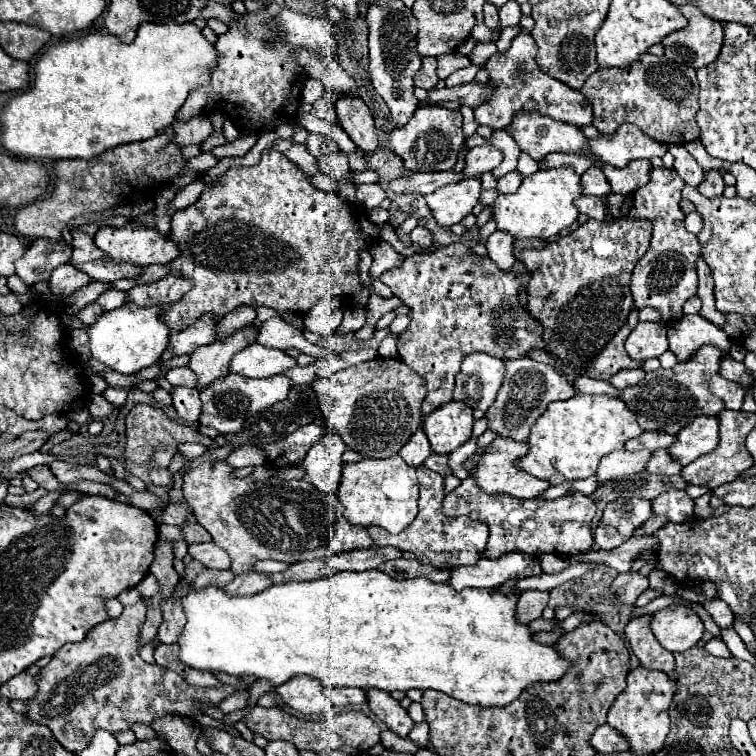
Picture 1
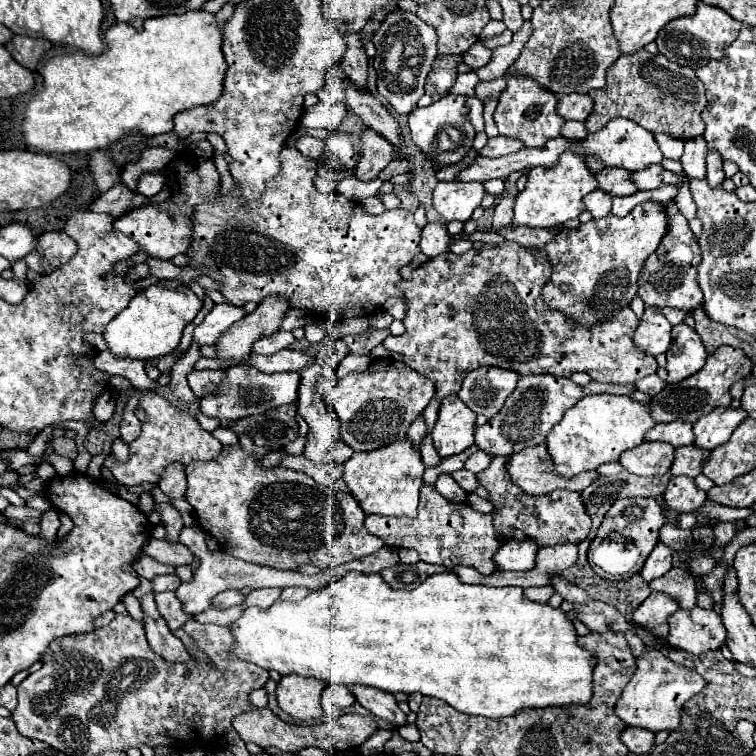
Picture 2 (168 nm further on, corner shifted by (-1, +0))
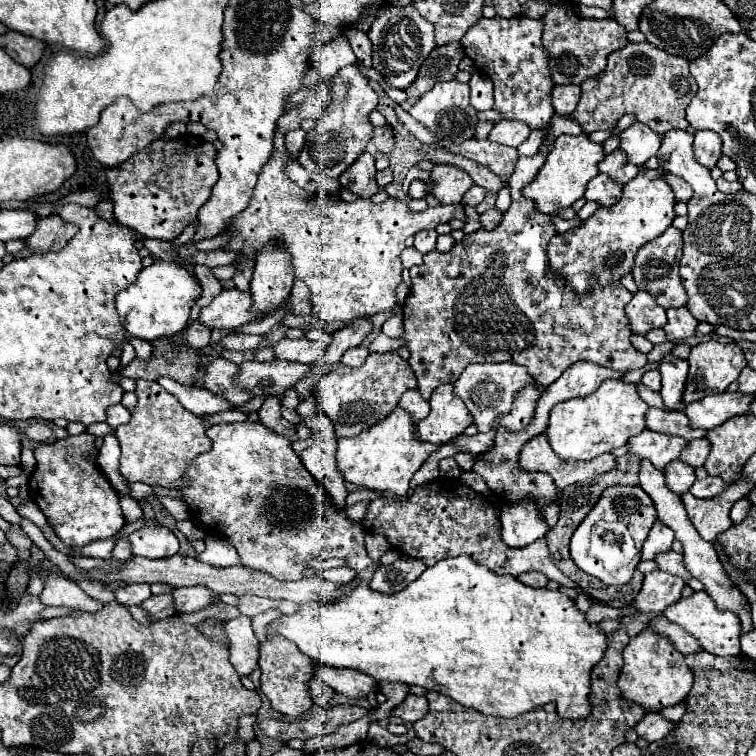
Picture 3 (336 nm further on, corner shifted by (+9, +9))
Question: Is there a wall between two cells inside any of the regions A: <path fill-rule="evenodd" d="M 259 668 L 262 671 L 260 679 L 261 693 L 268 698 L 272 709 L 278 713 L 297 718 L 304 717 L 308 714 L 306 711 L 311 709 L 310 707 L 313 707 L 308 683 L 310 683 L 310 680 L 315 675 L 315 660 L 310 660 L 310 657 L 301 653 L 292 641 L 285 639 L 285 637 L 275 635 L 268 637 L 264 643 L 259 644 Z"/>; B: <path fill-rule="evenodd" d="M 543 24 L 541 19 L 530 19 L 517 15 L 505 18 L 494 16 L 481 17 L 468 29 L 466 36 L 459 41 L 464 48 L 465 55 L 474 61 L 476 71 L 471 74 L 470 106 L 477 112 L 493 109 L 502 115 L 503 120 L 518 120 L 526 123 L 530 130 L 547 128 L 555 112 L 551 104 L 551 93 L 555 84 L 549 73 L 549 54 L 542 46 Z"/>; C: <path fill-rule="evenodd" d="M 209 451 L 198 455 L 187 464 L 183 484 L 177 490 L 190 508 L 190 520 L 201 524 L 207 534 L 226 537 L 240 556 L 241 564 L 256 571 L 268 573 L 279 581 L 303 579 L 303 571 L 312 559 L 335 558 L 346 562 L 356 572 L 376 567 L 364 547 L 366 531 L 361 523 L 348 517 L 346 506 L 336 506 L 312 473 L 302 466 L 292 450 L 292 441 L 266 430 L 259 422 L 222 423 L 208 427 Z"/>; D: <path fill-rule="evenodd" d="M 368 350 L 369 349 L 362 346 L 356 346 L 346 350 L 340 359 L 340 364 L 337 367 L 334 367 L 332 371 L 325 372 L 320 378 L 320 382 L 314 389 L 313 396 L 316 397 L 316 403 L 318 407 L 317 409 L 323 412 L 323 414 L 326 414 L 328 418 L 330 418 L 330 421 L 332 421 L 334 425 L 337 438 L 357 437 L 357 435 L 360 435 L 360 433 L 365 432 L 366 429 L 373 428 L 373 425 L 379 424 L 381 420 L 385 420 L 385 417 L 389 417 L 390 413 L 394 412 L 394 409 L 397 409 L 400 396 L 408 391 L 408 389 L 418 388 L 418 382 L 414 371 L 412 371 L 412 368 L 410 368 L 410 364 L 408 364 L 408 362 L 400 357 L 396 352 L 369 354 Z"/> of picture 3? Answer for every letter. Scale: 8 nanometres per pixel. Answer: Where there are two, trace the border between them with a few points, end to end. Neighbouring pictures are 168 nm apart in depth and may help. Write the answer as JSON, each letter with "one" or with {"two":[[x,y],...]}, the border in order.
{"A":"one","B":{"two":[[476,68],[479,68],[491,81],[493,94],[492,108]]},"C":"one","D":{"two":[[368,353],[364,362],[355,367],[340,364]]}}

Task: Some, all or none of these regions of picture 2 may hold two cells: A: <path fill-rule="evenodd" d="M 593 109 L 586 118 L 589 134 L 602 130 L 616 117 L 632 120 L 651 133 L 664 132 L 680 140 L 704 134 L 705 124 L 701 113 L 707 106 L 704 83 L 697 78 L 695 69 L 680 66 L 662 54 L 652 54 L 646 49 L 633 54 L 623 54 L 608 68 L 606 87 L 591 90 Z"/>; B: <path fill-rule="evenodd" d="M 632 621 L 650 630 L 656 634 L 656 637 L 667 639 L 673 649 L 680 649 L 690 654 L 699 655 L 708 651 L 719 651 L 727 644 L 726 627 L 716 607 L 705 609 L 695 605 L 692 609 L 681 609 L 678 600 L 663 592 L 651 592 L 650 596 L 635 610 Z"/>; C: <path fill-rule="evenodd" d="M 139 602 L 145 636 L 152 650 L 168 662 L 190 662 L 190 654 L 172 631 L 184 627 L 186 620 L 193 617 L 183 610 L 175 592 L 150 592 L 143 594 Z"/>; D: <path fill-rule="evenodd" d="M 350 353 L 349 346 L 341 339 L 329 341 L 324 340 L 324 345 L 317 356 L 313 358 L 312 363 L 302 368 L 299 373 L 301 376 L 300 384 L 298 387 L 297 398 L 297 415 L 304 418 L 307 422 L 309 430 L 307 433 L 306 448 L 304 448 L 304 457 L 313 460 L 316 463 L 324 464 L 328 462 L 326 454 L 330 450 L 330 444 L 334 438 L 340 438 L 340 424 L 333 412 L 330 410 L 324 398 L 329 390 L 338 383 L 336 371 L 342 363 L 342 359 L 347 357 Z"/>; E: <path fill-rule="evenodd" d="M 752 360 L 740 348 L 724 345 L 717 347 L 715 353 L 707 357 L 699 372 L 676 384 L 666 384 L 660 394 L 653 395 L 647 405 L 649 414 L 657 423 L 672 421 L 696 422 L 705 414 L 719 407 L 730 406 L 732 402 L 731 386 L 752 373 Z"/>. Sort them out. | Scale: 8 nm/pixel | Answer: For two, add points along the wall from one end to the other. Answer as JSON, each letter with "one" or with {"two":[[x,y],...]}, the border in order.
{"A":"one","B":{"two":[[681,609],[677,609],[667,619],[667,638]]},"C":{"two":[[155,594],[153,598],[157,610],[171,631]]},"D":"one","E":"one"}

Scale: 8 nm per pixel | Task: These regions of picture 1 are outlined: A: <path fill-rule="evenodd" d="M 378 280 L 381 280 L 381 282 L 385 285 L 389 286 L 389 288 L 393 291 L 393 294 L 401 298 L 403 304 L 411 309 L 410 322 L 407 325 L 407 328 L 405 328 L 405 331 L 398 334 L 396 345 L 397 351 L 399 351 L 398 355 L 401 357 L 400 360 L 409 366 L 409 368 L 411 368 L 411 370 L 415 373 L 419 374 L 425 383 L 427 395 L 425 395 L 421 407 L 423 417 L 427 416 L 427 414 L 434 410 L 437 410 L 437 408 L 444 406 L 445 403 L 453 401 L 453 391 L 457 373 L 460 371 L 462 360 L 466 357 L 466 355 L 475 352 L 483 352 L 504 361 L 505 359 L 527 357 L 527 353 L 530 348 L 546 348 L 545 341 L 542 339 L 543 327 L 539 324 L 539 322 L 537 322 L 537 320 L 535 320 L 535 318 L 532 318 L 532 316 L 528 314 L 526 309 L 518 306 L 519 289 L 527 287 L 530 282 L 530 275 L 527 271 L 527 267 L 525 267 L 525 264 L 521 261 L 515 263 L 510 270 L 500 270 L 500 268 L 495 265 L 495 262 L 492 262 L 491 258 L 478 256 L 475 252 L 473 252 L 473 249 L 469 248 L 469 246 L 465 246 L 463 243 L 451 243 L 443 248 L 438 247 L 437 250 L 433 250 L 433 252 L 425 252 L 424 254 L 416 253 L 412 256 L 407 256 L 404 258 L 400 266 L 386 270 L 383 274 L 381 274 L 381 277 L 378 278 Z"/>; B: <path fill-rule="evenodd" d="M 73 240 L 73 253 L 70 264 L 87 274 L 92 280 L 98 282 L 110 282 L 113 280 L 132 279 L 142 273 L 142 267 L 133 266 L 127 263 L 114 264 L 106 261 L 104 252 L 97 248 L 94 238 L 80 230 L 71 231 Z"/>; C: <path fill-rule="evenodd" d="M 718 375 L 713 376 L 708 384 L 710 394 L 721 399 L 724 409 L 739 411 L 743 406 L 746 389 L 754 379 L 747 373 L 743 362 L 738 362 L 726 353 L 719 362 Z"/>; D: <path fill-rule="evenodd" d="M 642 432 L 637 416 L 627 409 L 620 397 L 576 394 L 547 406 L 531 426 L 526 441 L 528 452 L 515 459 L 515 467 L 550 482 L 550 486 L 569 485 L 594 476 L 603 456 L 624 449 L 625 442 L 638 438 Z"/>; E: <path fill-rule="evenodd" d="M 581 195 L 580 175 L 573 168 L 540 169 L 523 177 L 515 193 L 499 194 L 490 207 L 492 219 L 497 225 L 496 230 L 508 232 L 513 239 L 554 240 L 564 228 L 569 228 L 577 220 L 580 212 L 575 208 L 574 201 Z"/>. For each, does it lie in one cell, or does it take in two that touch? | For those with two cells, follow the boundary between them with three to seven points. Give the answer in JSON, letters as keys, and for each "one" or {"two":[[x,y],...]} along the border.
{"A":"one","B":{"two":[[104,260],[102,258],[90,260],[81,262],[76,266]]},"C":{"two":[[718,375],[720,374],[732,381],[736,381],[745,389]]},"D":"one","E":"one"}

